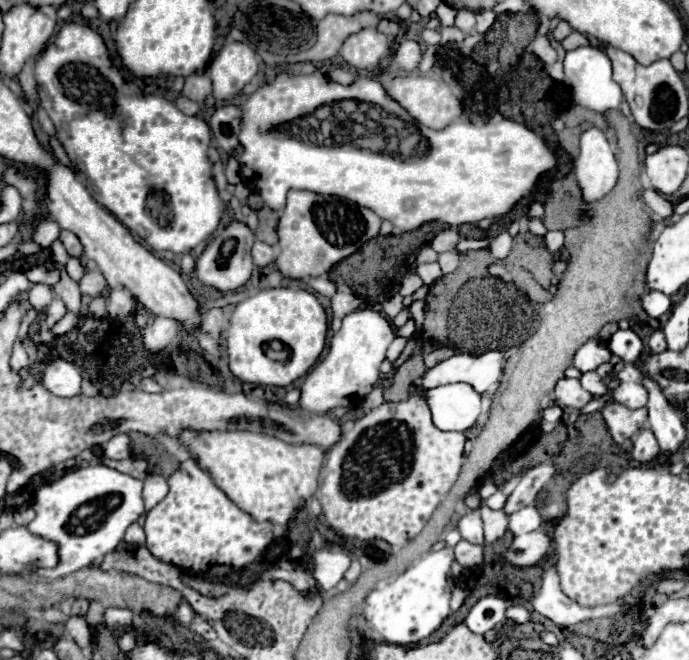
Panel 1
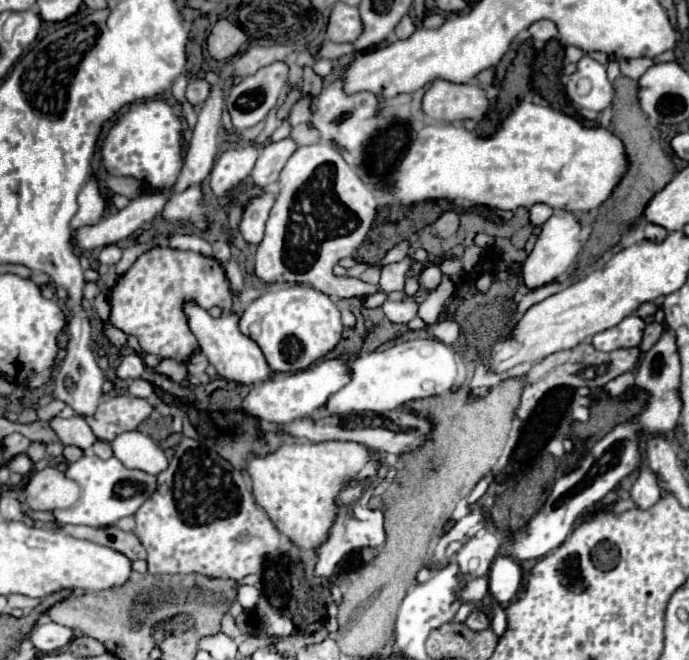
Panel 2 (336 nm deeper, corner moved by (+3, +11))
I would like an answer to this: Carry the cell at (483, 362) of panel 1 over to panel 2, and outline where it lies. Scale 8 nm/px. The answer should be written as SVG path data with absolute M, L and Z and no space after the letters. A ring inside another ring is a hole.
M413 339L397 343L385 351L363 353L353 361L353 379L327 401L329 413L351 411L393 411L417 399L445 395L457 379L455 351L435 339Z

